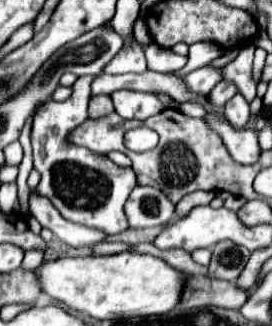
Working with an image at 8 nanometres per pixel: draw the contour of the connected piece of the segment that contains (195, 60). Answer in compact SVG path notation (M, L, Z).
M208 41L194 43L194 45L190 45L190 53L188 53L190 59L188 59L188 63L186 63L184 68L174 72L174 75L180 77L187 75L190 71L198 69L198 67L208 65L212 59L216 59L220 55L224 55L224 49L220 45L216 45L216 43L208 43Z

